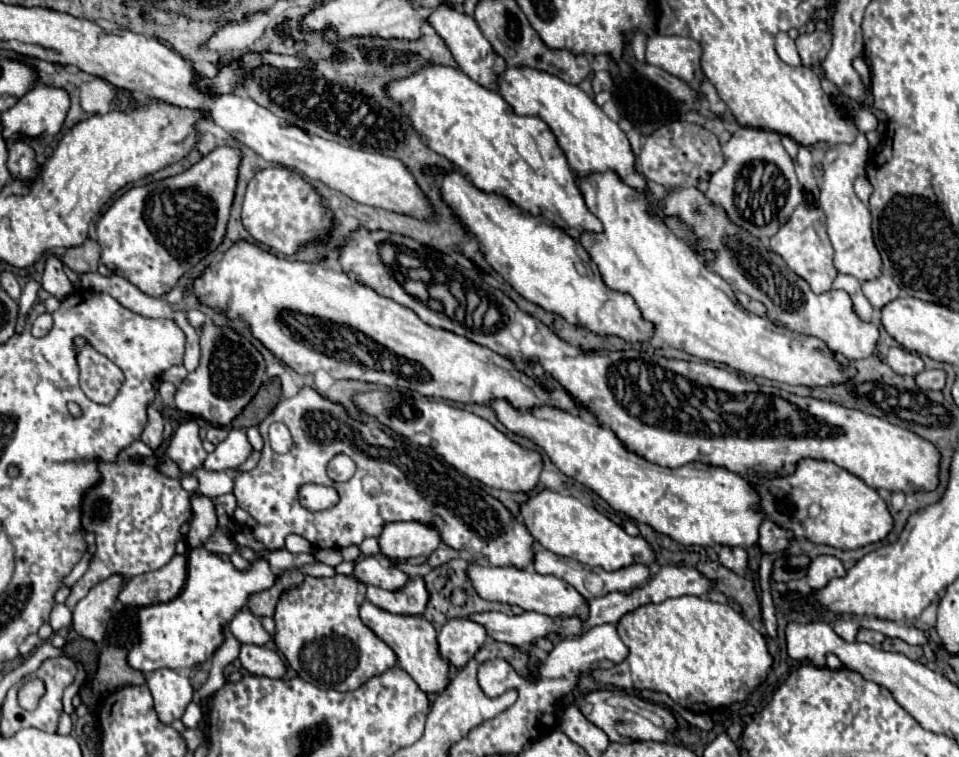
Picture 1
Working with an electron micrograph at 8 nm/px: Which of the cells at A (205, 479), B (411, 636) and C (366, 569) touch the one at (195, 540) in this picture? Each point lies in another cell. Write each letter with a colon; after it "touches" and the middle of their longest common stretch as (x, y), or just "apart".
A: touches (205, 495)
B: apart
C: apart

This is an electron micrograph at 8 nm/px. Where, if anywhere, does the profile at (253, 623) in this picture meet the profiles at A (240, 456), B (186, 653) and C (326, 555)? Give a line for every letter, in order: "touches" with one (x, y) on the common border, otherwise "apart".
A: apart
B: touches (235, 613)
C: apart

